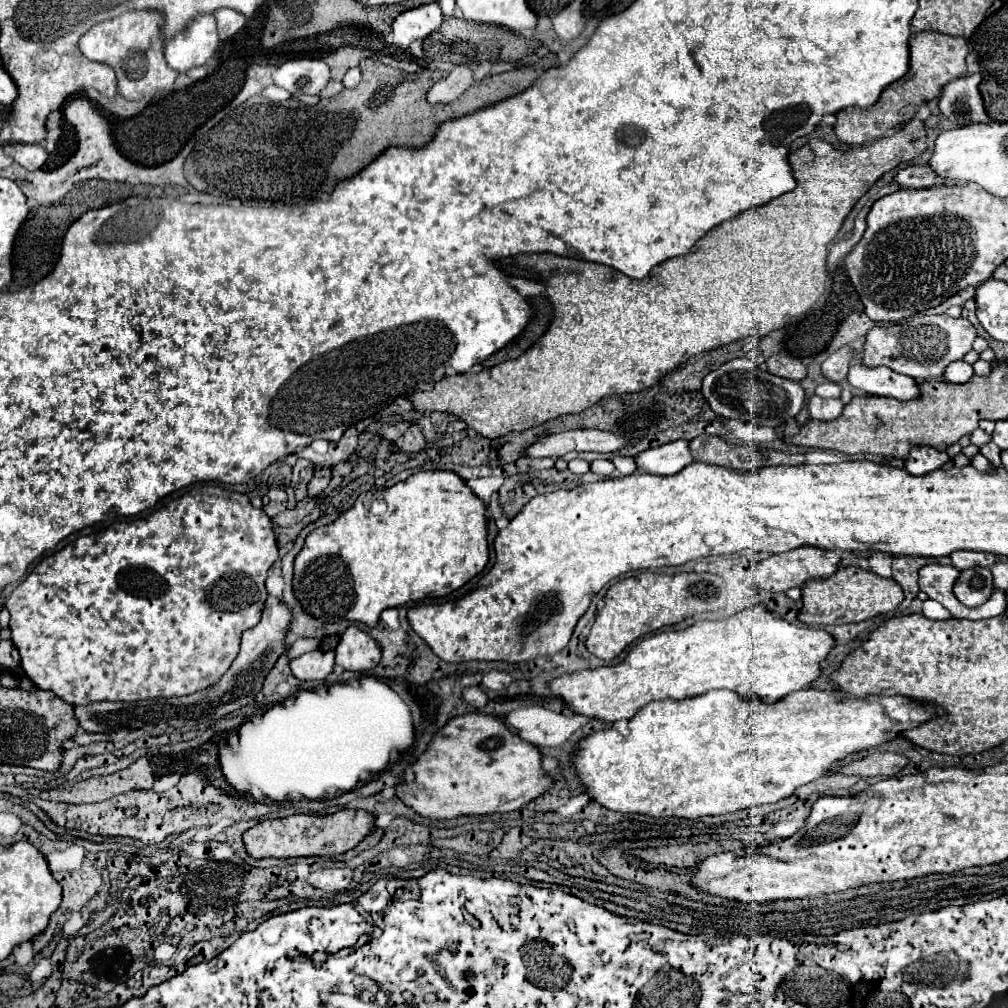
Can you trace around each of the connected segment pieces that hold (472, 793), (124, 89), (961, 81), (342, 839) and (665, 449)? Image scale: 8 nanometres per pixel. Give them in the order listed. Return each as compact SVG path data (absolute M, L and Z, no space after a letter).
M475 712L451 718L433 734L427 750L405 768L395 796L423 818L449 820L461 814L487 816L519 810L551 784L541 770L541 752L531 742L511 736L499 718Z
M135 10L125 12L117 18L95 24L79 42L81 52L95 62L109 62L109 66L117 72L119 92L129 100L141 98L155 99L159 90L171 90L177 78L177 72L167 66L163 56L163 12L159 10Z
M971 74L945 84L939 96L941 114L957 126L989 122L991 118L987 116L979 94L979 82L981 74Z
M339 810L335 814L295 814L279 820L265 820L243 834L245 850L251 858L297 858L297 856L337 856L355 848L373 832L373 814L365 810Z
M675 440L657 448L649 448L635 458L637 470L647 474L661 474L671 476L675 472L681 472L687 464L691 464L691 454L687 448L687 440Z

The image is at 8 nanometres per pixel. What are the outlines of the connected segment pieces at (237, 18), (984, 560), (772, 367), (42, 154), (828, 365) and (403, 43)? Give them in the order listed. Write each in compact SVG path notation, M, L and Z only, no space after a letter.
M219 8L215 12L215 18L217 18L217 28L219 28L219 38L221 40L227 40L231 38L235 32L239 32L245 24L245 16L237 10L231 10L231 8Z
M953 552L951 554L953 566L957 570L967 570L967 568L975 568L975 566L983 566L983 568L991 568L995 564L995 556L987 554L987 552Z
M775 354L767 360L767 370L775 376L789 378L789 380L803 380L807 376L807 368L799 358L793 358L789 354Z
M7 144L3 146L3 150L9 158L13 158L27 170L37 170L47 160L47 150L39 144Z
M841 348L837 352L833 352L823 364L821 364L821 374L831 380L831 382L843 382L845 374L849 370L849 362L853 358L851 348Z
M437 2L423 4L401 12L393 20L393 44L399 48L409 48L413 40L423 40L435 32L443 22L443 14Z

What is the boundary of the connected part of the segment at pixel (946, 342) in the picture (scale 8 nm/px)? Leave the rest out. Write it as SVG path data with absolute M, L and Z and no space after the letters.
M947 314L917 316L909 322L899 322L891 326L873 326L865 336L865 346L861 350L861 360L865 366L887 366L895 372L913 376L923 382L929 378L943 376L951 362L961 360L973 346L977 330L965 318L949 318Z

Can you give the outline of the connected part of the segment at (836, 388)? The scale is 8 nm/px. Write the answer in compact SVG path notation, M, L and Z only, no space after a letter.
M819 384L815 394L821 396L821 398L839 398L841 386L839 384Z

